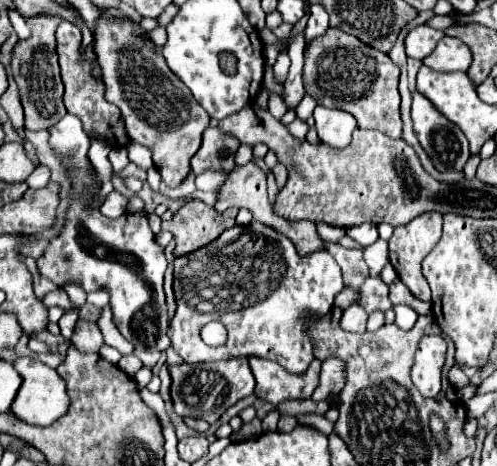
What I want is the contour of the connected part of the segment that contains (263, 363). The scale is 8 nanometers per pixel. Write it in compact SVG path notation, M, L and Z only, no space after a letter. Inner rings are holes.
M252 356L249 365L255 377L255 395L277 405L285 399L309 399L319 385L321 362L315 359L309 371L293 375L271 360Z

